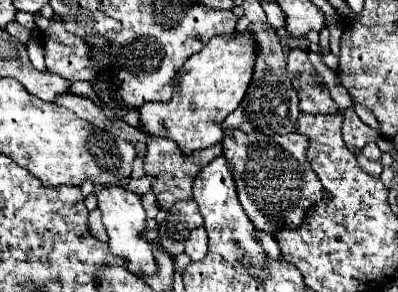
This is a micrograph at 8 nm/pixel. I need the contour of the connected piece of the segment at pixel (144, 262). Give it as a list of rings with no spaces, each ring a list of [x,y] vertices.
[[[114,184],[112,186],[100,186],[96,190],[96,196],[98,196],[98,208],[102,212],[102,222],[108,230],[108,236],[110,236],[108,246],[110,246],[112,254],[128,258],[128,270],[134,274],[138,274],[138,272],[142,276],[156,274],[158,268],[156,268],[156,260],[152,254],[152,244],[140,238],[140,232],[146,228],[146,212],[142,208],[140,196],[126,190],[124,186],[114,186]]]

